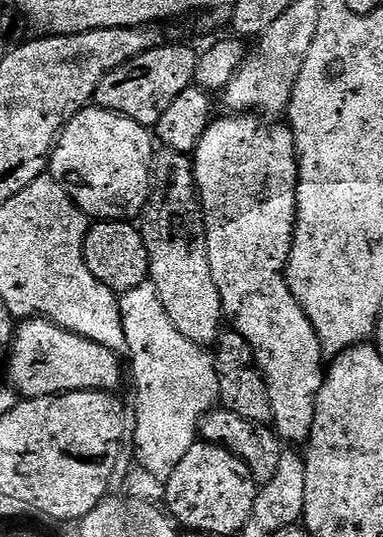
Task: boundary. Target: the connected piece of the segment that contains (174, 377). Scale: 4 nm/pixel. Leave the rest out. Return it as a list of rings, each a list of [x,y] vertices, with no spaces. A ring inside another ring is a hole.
[[[150,280],[123,293],[119,301],[126,350],[132,358],[130,374],[135,378],[137,392],[132,402],[138,418],[135,463],[162,482],[182,462],[190,446],[197,443],[201,421],[219,403],[216,363],[205,347],[179,333]]]

